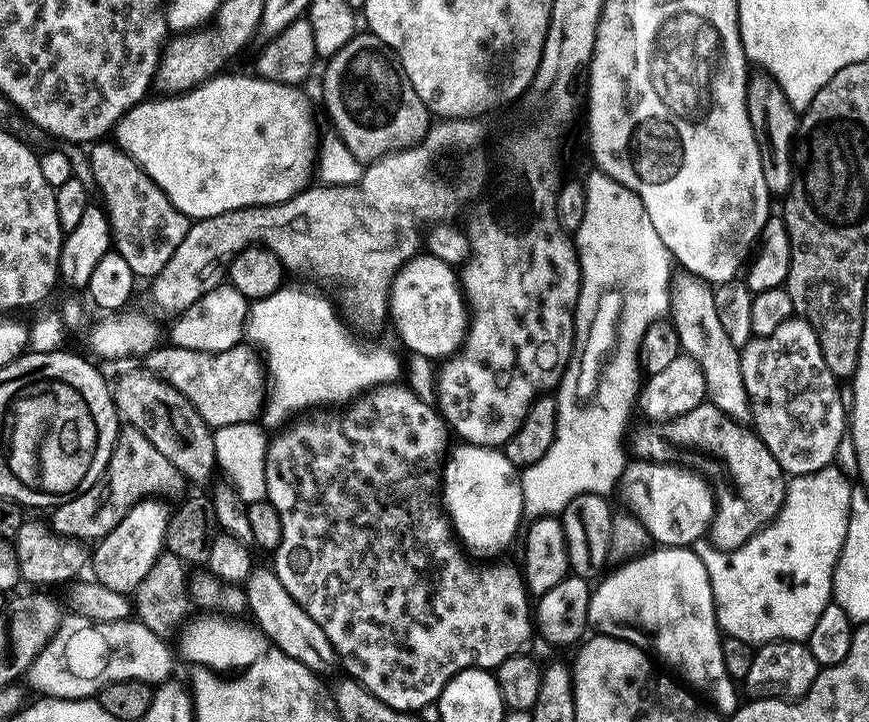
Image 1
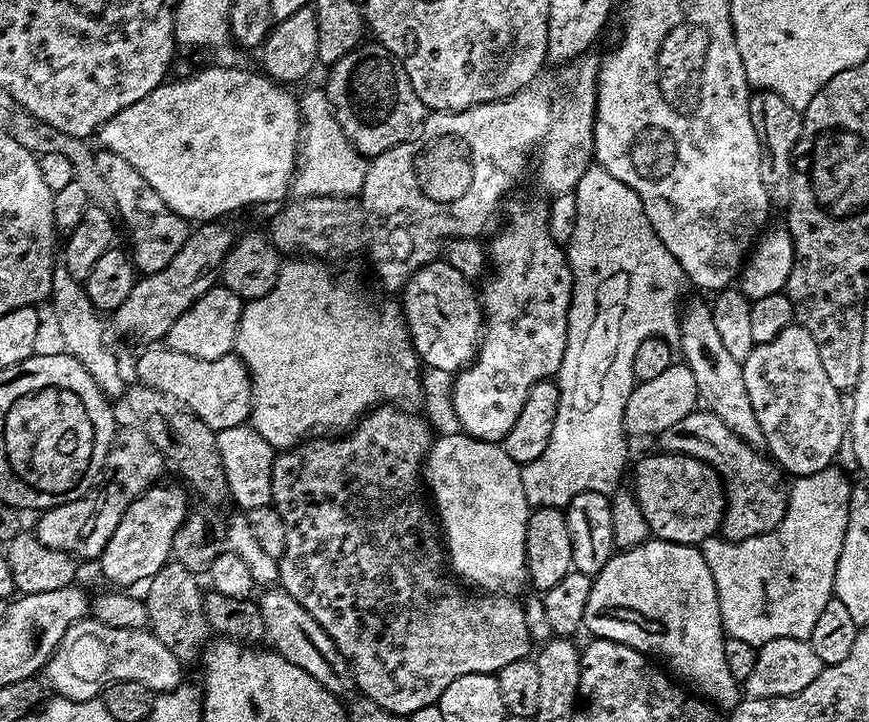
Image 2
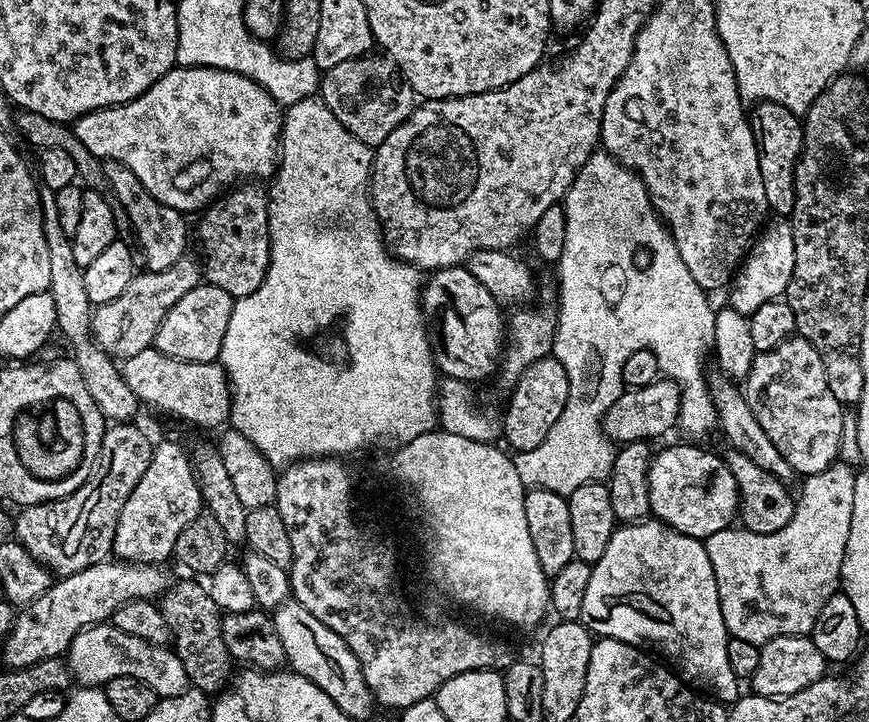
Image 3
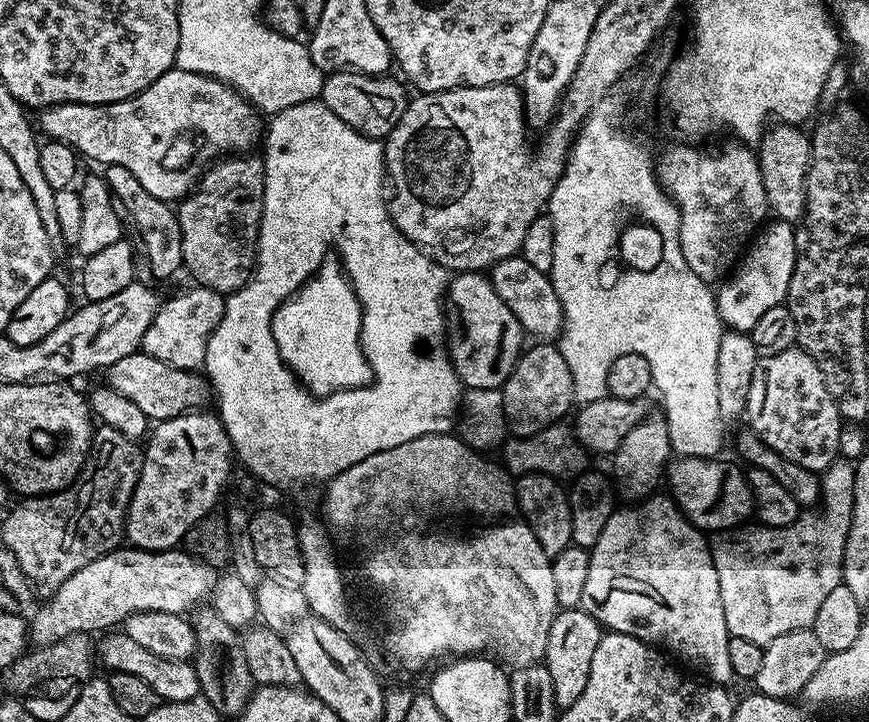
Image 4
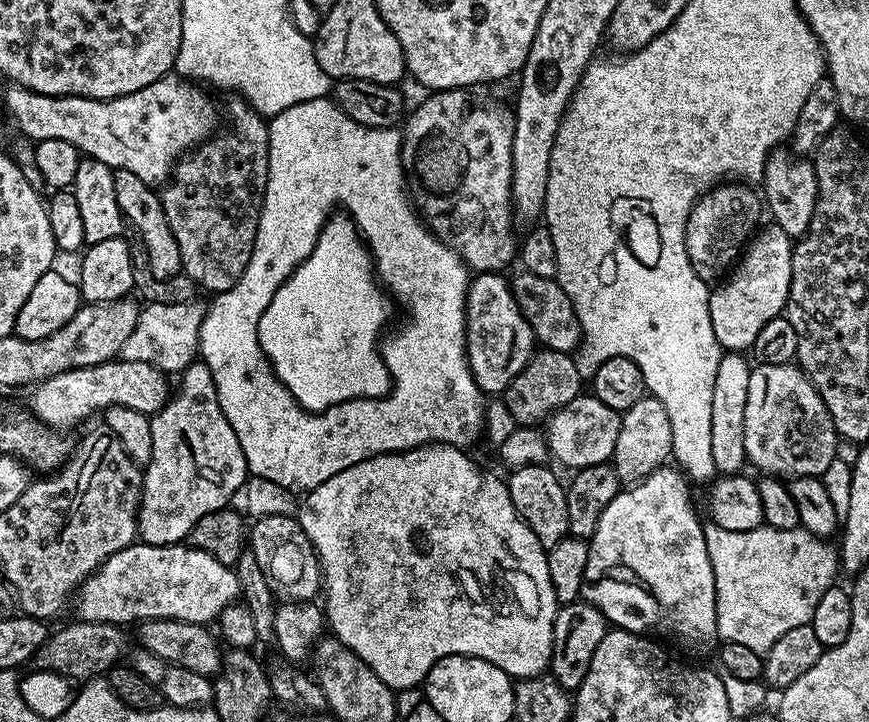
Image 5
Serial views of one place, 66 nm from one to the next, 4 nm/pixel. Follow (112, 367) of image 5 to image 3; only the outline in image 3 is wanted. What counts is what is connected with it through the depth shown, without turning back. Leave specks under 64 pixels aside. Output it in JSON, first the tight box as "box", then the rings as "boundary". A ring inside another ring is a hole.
{"box":[122,346,232,428],"boundary":[[[154,346],[138,350],[122,362],[122,371],[126,386],[134,390],[141,405],[157,408],[160,412],[169,412],[188,424],[197,424],[200,428],[216,428],[227,421],[232,414],[232,390],[224,367],[219,362],[186,362],[175,360],[159,352]]]}

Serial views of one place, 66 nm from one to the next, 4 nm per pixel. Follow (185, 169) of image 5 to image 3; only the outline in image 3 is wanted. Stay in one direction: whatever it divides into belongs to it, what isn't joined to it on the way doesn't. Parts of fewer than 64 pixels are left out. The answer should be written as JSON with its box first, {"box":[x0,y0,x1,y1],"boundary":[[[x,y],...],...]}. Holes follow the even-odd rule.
{"box":[200,182,272,298],"boundary":[[[244,182],[231,190],[225,191],[215,202],[203,209],[200,220],[200,244],[204,247],[202,255],[202,276],[207,283],[226,290],[234,298],[249,296],[262,286],[262,282],[268,273],[268,264],[272,243],[268,233],[268,202],[269,193],[259,188],[259,183]]]}

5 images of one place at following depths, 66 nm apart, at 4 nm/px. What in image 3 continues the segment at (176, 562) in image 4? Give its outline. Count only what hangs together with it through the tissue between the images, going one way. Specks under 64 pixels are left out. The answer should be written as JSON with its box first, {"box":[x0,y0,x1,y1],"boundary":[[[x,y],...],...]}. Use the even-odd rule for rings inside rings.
{"box":[2,562,170,668],"boundary":[[[101,562],[59,577],[42,595],[28,601],[15,613],[12,626],[2,640],[5,665],[25,668],[39,660],[59,657],[82,629],[105,623],[118,606],[131,600],[152,600],[167,592],[170,579],[164,570],[154,564]]]}

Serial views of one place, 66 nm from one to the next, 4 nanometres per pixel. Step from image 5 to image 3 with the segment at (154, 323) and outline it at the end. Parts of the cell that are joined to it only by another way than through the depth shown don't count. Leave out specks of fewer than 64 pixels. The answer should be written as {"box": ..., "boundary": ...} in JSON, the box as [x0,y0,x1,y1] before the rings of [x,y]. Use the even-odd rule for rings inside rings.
{"box":[154,282,234,363],"boundary":[[[201,282],[190,294],[178,298],[178,302],[170,306],[166,318],[162,318],[162,326],[158,326],[154,347],[175,360],[213,363],[222,350],[222,338],[226,338],[226,326],[230,326],[233,303],[234,297],[226,294],[226,290]]]}

